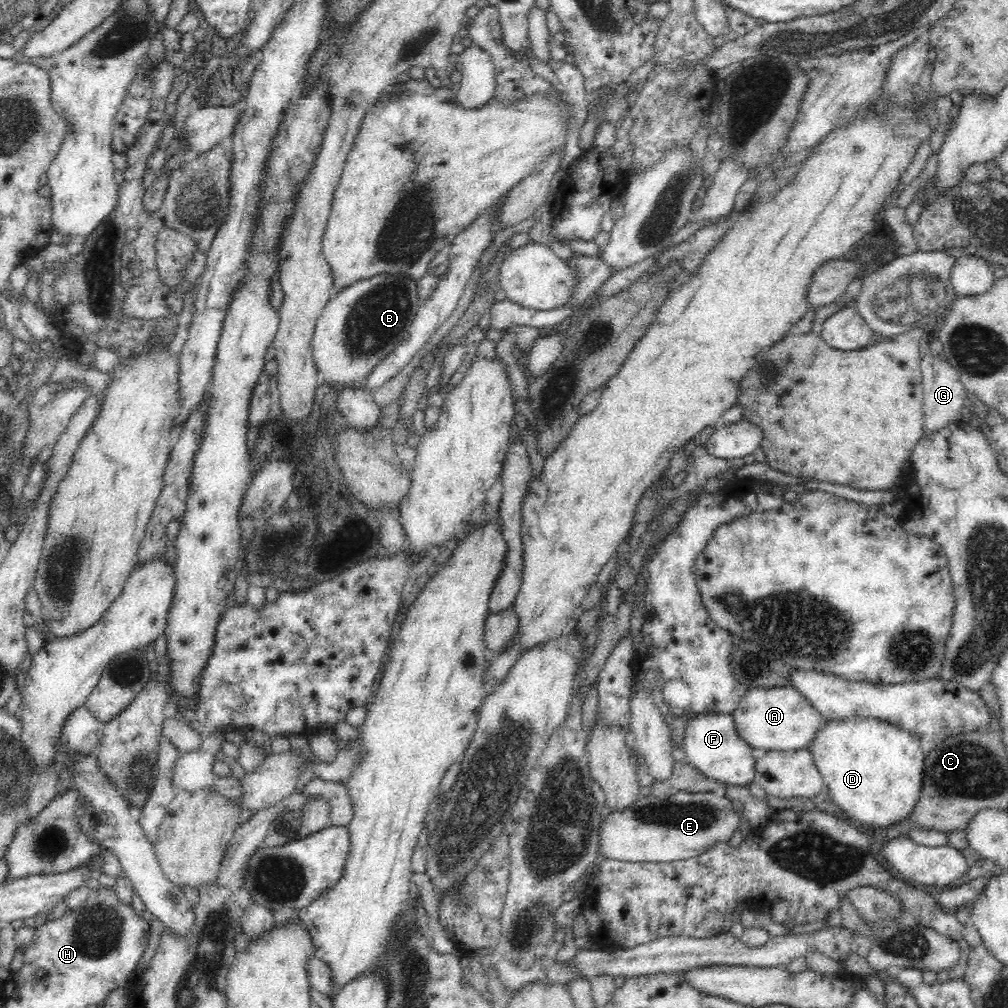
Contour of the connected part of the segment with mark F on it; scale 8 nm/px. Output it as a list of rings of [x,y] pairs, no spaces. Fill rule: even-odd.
[[[710,710],[694,714],[686,722],[682,746],[689,766],[696,768],[704,777],[720,781],[726,786],[742,785],[748,787],[755,778],[755,760],[752,747],[736,733],[732,715]]]

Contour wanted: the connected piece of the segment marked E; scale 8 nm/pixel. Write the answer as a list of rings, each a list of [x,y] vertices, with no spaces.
[[[676,791],[670,797],[656,797],[650,793],[636,798],[625,810],[612,811],[604,818],[600,823],[599,854],[606,859],[633,864],[660,864],[698,857],[707,847],[728,841],[743,822],[731,800],[720,792]]]

